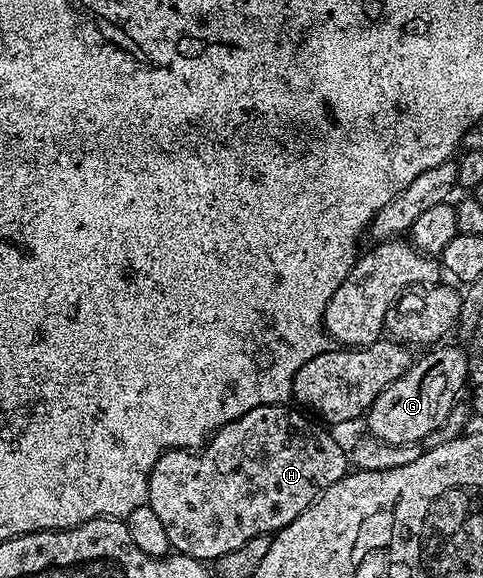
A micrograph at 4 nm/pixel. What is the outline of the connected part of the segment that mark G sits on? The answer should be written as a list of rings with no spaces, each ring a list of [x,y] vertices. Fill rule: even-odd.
[[[443,346],[428,350],[428,355],[420,359],[418,356],[408,371],[373,401],[365,414],[367,427],[371,430],[368,431],[370,438],[398,447],[407,443],[422,444],[426,435],[427,438],[434,436],[439,426],[447,420],[467,379],[467,355],[459,347]]]

